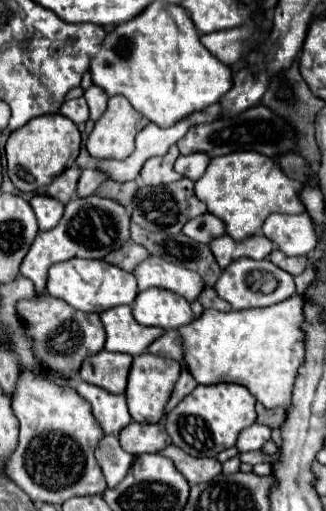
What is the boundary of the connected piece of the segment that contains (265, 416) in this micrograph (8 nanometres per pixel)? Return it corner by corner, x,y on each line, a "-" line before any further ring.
256,403
256,413
258,413
258,423
264,423
268,427
280,427
286,421
286,409
266,409
262,403

